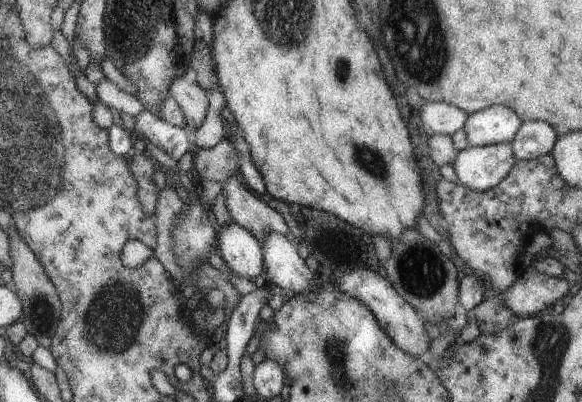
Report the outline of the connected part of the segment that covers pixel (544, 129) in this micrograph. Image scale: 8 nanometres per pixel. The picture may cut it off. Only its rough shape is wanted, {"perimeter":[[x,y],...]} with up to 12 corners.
{"perimeter":[[545,121],[522,122],[510,142],[514,160],[549,153],[558,134]]}

